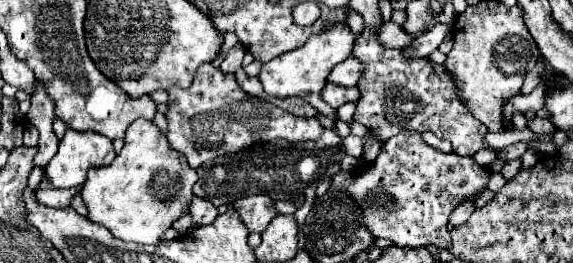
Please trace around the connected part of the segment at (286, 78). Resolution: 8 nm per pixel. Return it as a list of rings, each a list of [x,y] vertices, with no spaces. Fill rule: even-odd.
[[[342,23],[338,27],[330,27],[324,33],[312,35],[302,47],[288,51],[288,53],[264,63],[260,69],[260,83],[270,97],[278,97],[278,99],[300,97],[306,103],[310,103],[312,107],[316,107],[322,115],[330,117],[332,121],[338,121],[336,109],[332,109],[328,103],[322,101],[320,91],[326,85],[326,79],[328,79],[332,67],[342,63],[346,57],[350,57],[352,43],[354,43],[354,35],[352,35],[350,27],[346,27]]]

